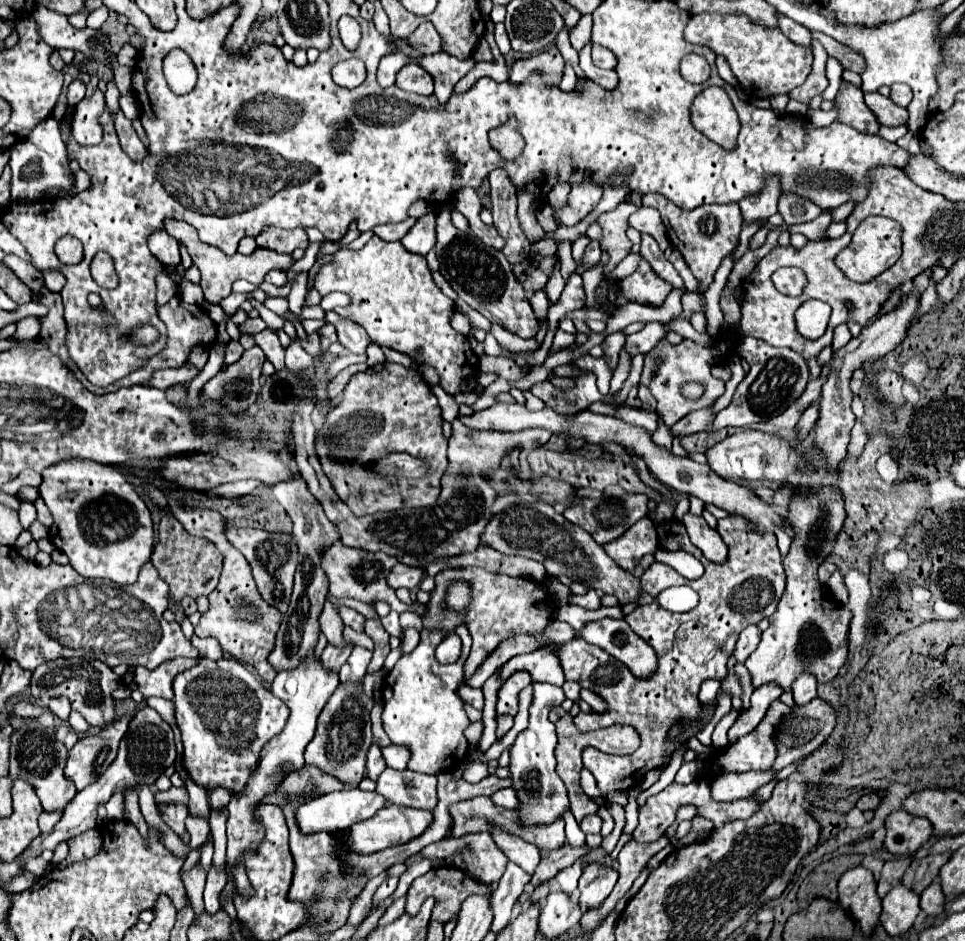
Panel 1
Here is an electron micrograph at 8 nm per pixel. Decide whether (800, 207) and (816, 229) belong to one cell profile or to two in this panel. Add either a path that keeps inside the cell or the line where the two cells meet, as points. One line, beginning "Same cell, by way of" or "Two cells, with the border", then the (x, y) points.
Two cells, with the border (786, 227), (792, 227), (793, 225), (800, 225), (803, 223), (811, 222), (822, 213), (823, 209)

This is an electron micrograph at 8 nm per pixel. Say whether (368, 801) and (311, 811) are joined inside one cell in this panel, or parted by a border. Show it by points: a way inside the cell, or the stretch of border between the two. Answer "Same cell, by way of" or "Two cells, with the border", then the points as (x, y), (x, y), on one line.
Same cell, by way of (339, 803)

